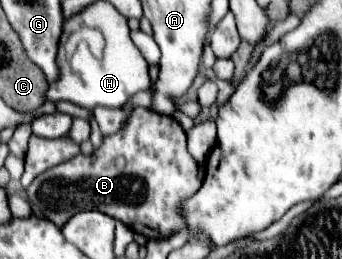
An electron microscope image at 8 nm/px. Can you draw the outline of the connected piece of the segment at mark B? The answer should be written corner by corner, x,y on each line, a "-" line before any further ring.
138,106
136,110
132,110
132,116
128,116
128,120
124,122
124,128
120,128
120,132
112,136
106,136
104,144
98,150
94,150
92,156
78,154
66,160
64,164
50,168
48,172
42,172
28,186
26,192
32,208
50,222
54,222
58,228
62,228
66,220
72,218
76,212
100,210
124,222
130,230
134,230
140,236
146,236
148,240
162,240
184,228
180,224
180,200
188,200
188,196
192,196
198,188
198,164
186,150
186,134
182,126
172,116
164,116

